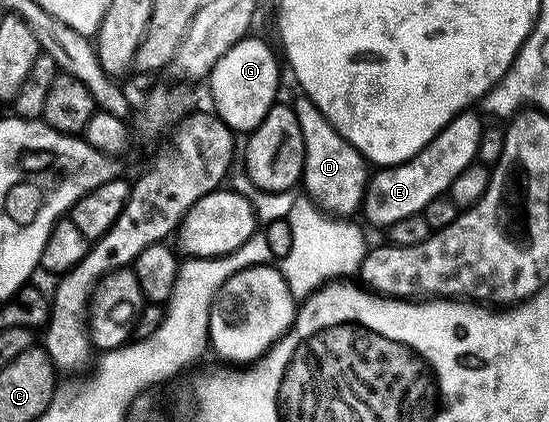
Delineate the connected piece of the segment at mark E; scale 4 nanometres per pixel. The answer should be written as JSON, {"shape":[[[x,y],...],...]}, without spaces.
{"shape":[[[469,108],[458,116],[454,116],[454,120],[450,120],[450,124],[446,124],[446,128],[438,131],[417,154],[410,156],[410,160],[406,160],[397,166],[386,166],[377,169],[369,177],[368,187],[364,193],[362,215],[364,214],[365,220],[370,225],[389,228],[396,221],[402,220],[403,217],[410,217],[415,214],[423,215],[426,204],[430,204],[430,200],[434,200],[440,194],[446,194],[451,191],[454,180],[458,177],[458,172],[462,172],[462,168],[466,168],[476,162],[478,140],[482,140],[482,132],[486,122],[479,113],[476,115],[474,111],[475,109]]]}

